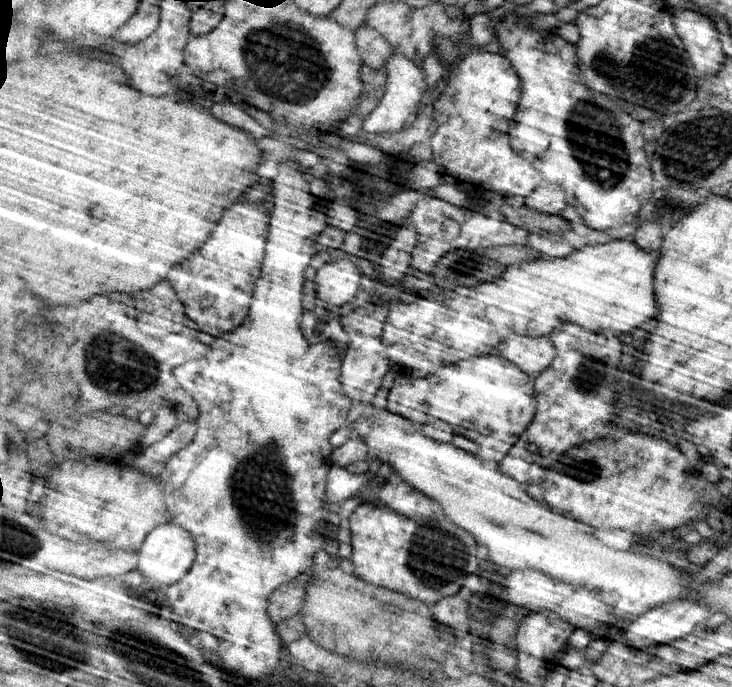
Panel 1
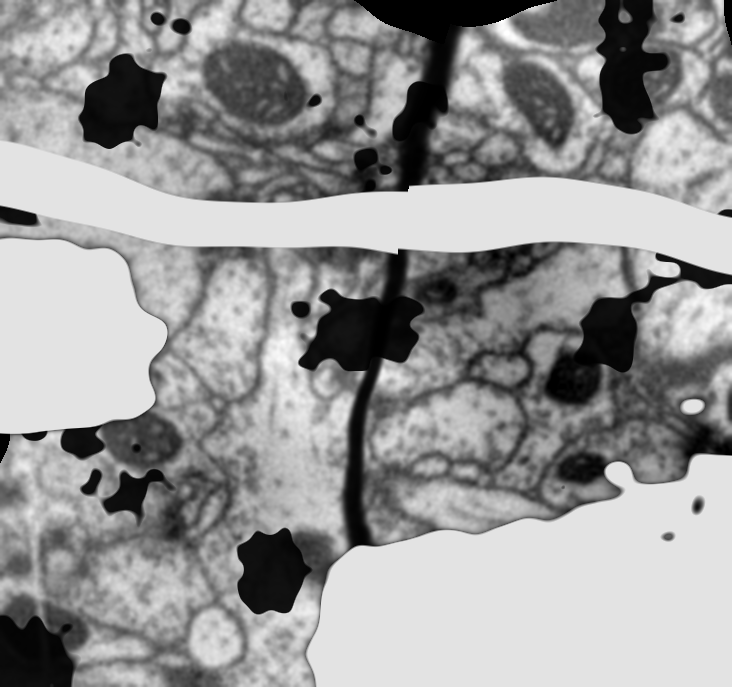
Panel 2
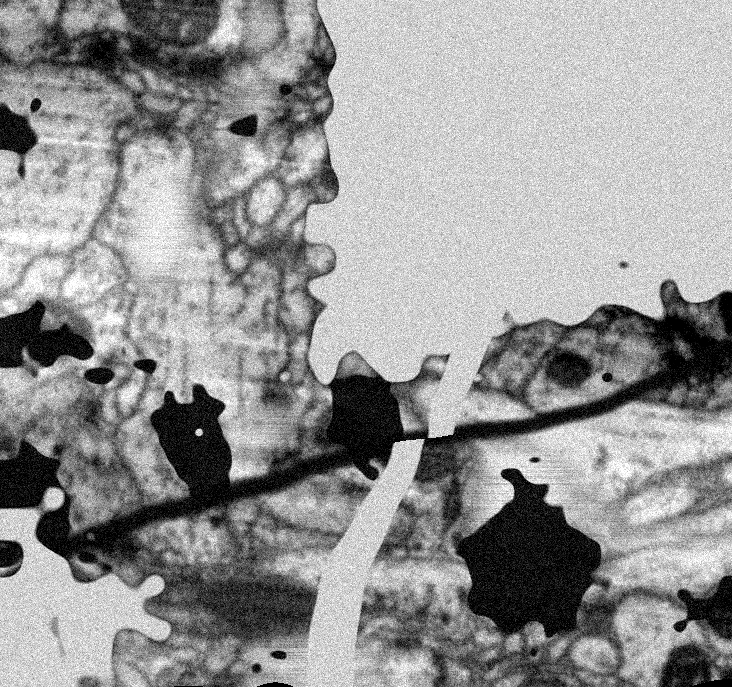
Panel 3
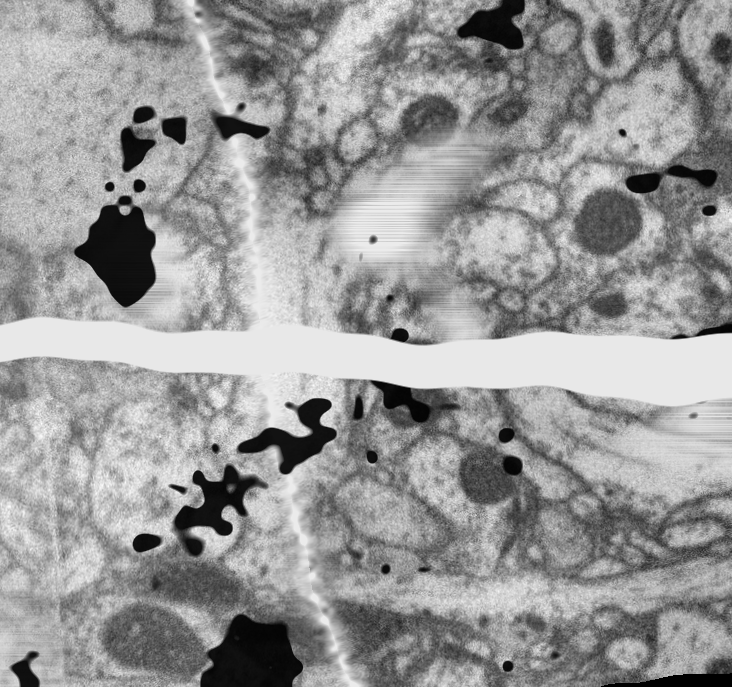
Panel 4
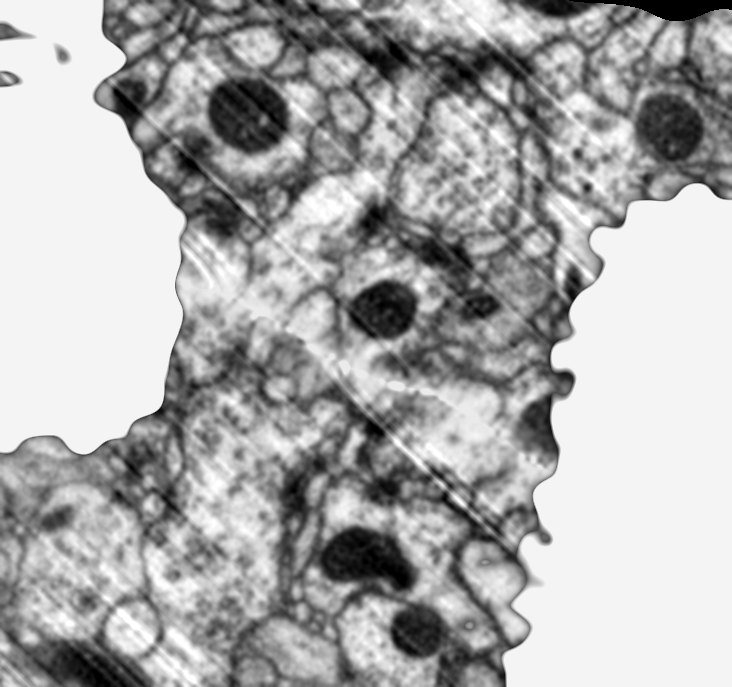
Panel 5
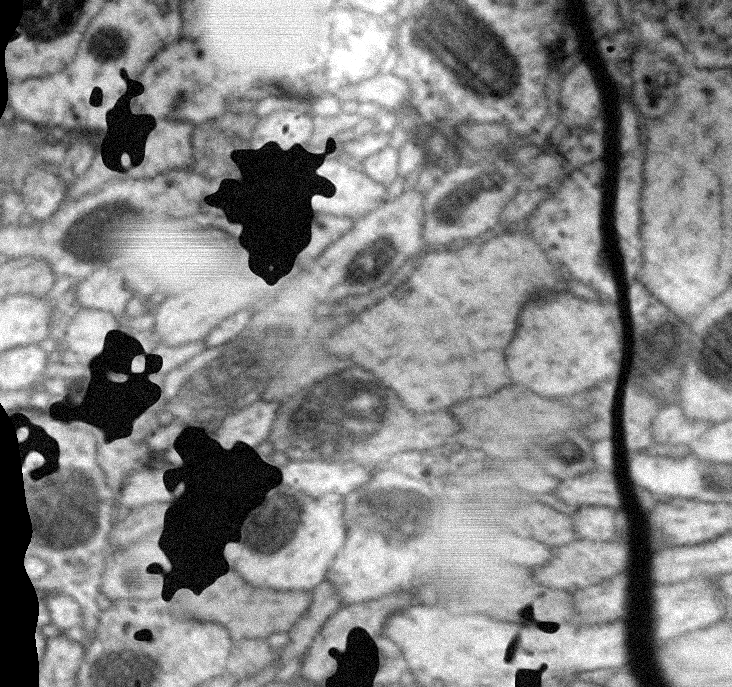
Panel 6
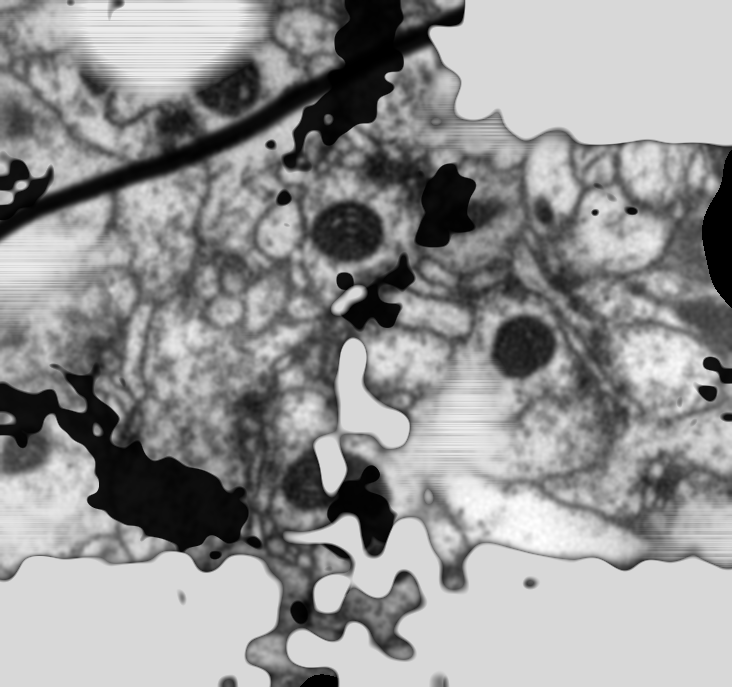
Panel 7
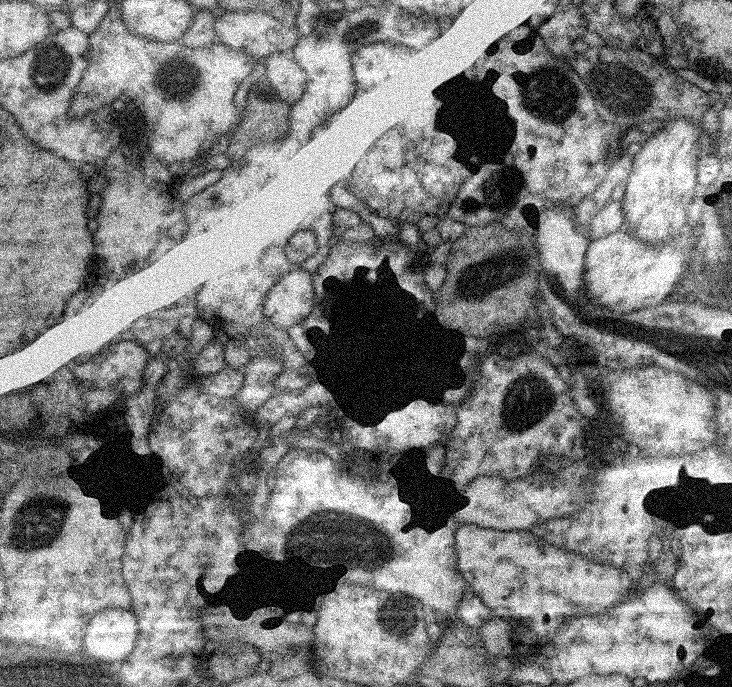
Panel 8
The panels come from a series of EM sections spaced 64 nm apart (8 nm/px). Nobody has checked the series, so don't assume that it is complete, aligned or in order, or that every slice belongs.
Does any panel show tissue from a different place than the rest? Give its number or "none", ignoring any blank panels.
6

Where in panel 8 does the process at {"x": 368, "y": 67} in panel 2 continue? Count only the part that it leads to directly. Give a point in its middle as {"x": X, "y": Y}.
{"x": 290, "y": 80}

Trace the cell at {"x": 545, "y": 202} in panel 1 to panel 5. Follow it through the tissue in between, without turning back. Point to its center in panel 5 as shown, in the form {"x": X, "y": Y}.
{"x": 542, "y": 243}

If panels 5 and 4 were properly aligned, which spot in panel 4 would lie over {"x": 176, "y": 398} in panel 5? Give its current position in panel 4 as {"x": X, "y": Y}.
{"x": 224, "y": 245}

